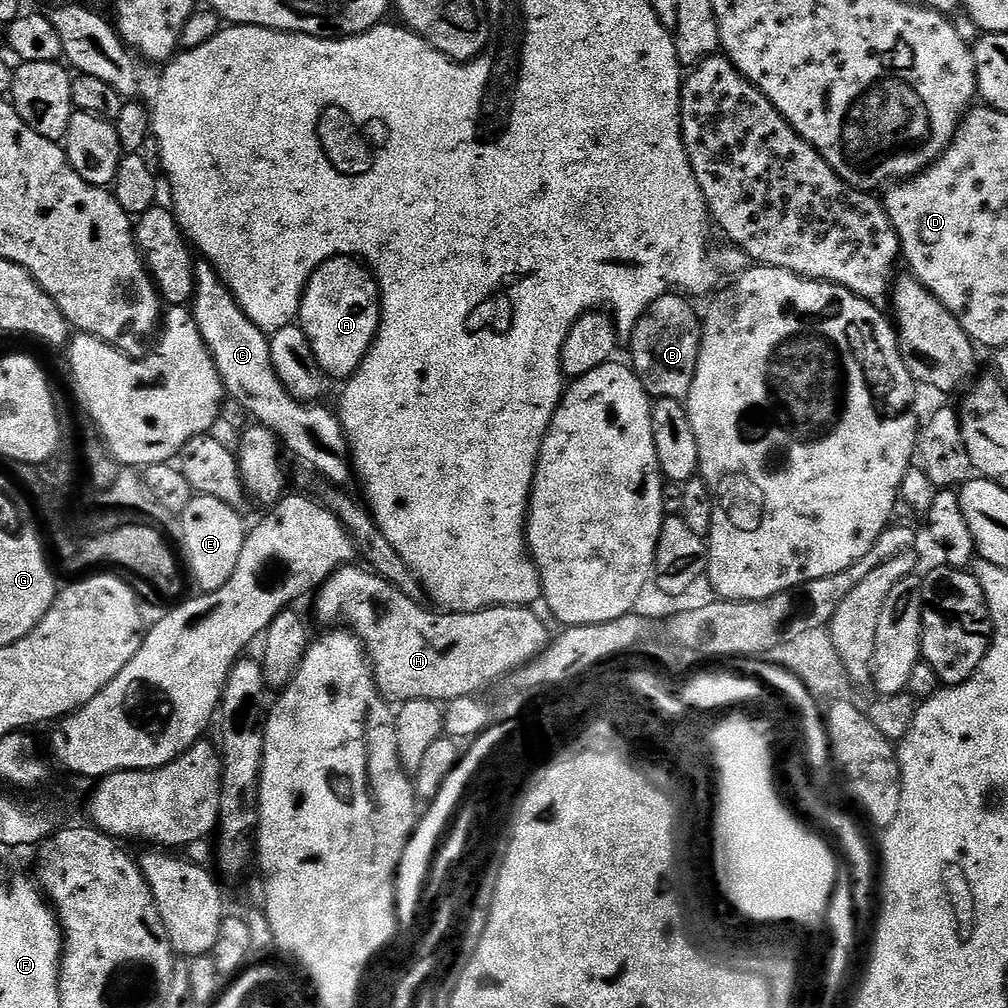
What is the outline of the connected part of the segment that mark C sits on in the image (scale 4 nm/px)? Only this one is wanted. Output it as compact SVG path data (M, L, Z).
M208 262L196 264L196 295L190 304L193 318L198 322L198 330L210 350L216 363L218 374L224 383L224 391L233 400L237 400L245 408L247 415L263 427L271 429L279 437L283 447L288 448L300 460L305 460L312 468L317 468L332 486L348 486L353 483L354 473L350 463L348 439L339 415L328 408L323 408L320 402L305 402L290 394L286 386L278 378L274 370L274 362L270 358L269 337L260 327L250 320L248 315L240 309L240 303L232 293L231 288L220 277L220 273Z

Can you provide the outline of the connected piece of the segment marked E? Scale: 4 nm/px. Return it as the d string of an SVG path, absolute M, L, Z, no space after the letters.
M199 494L193 495L190 506L179 513L180 540L184 543L183 559L201 593L216 592L230 582L230 574L234 574L234 566L238 566L238 554L242 554L246 535L246 524L244 528L244 520L240 516L243 515L226 502Z

